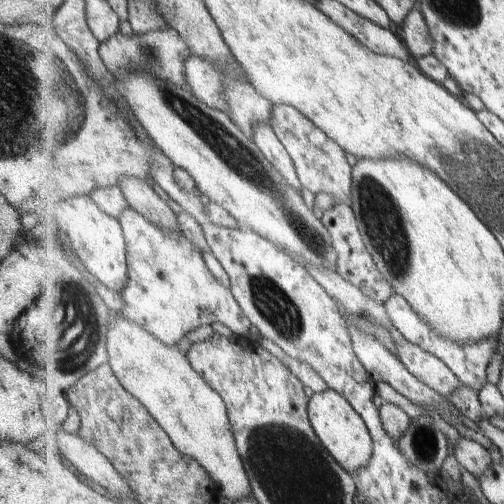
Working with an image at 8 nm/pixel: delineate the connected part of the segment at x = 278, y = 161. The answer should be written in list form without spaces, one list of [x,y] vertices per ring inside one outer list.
[[[259,122],[259,124],[255,124],[254,133],[258,153],[269,160],[273,168],[289,182],[291,188],[295,188],[295,190],[301,192],[303,184],[299,180],[299,174],[293,163],[293,158],[291,158],[285,146],[277,137],[274,128],[271,128],[267,122]]]

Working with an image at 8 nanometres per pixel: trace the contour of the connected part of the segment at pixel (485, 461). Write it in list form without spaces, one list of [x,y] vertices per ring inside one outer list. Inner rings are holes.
[[[460,436],[456,442],[454,452],[459,463],[475,478],[483,476],[493,465],[493,458],[488,450],[485,450],[481,444],[463,436]]]

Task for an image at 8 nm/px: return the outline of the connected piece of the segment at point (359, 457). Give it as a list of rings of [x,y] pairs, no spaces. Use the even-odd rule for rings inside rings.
[[[331,388],[313,393],[309,400],[308,412],[311,425],[322,444],[347,473],[355,477],[361,468],[369,466],[373,457],[373,439],[370,429],[342,393]]]

